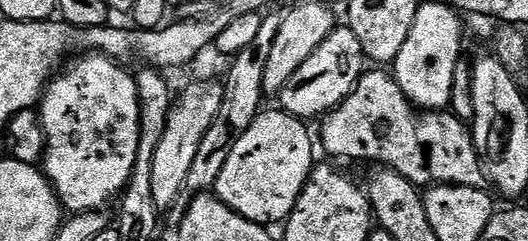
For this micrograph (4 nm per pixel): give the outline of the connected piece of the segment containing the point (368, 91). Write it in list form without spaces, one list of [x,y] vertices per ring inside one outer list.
[[[370,70],[359,79],[349,97],[321,120],[321,150],[323,147],[331,160],[367,159],[374,163],[370,165],[391,167],[419,189],[435,185],[485,188],[486,174],[474,148],[471,128],[446,109],[419,114],[393,74]]]

